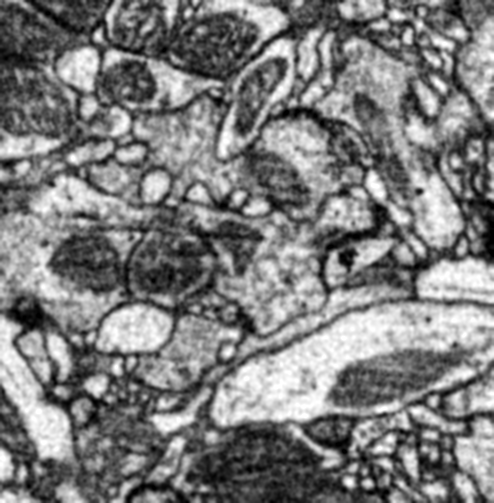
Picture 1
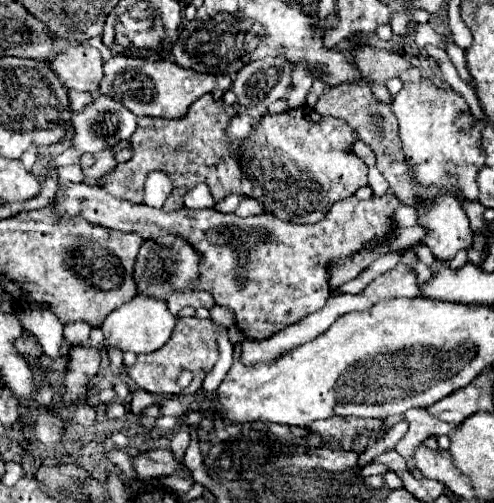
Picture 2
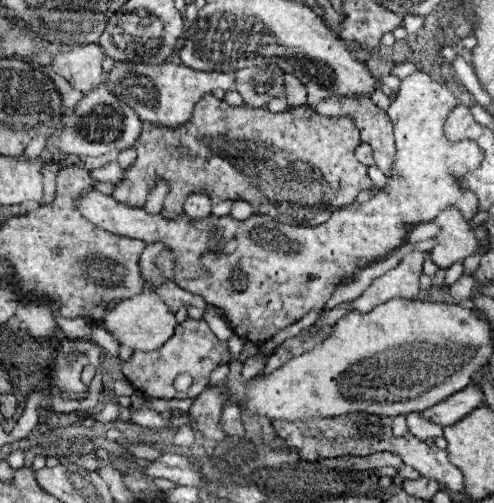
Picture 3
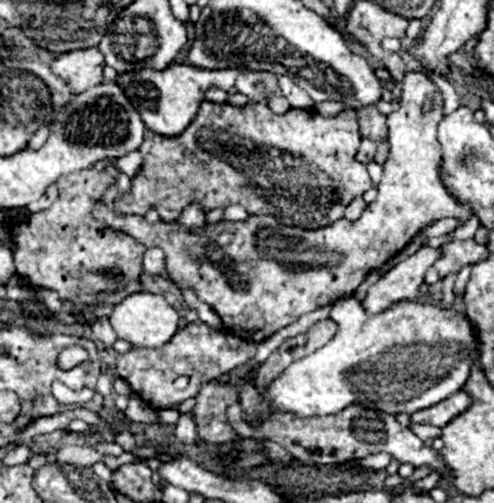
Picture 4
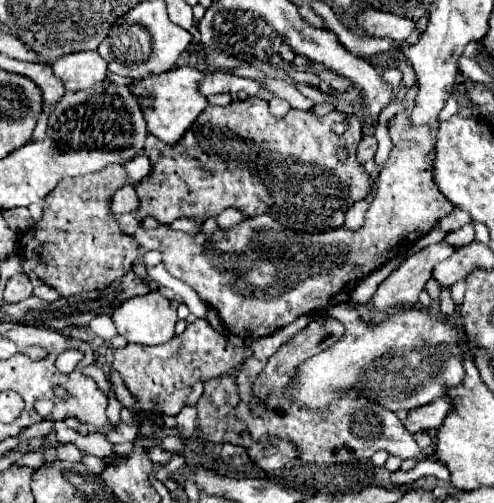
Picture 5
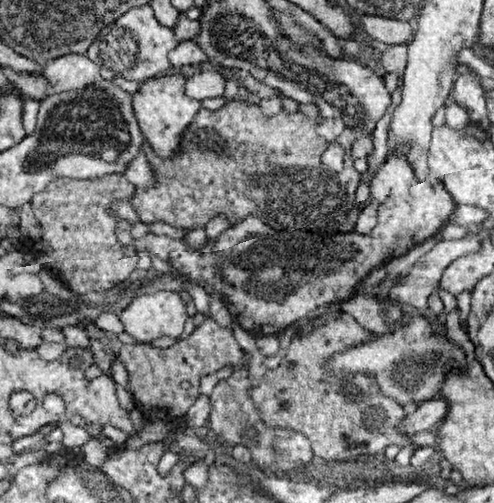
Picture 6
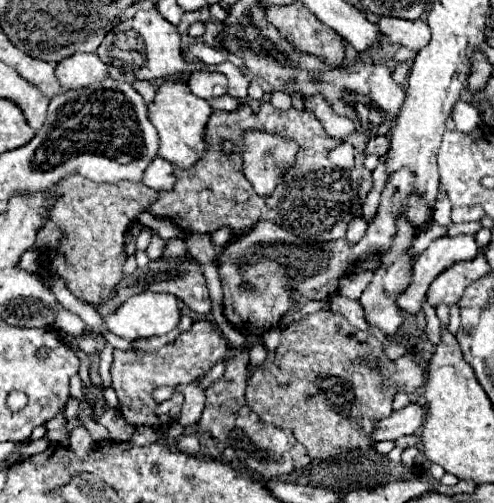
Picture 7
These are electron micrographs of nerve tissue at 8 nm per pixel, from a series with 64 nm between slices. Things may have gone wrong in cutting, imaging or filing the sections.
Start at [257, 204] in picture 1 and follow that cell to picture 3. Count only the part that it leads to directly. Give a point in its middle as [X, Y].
[240, 211]

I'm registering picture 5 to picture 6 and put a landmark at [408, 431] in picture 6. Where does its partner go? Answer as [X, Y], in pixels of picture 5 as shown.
[399, 433]

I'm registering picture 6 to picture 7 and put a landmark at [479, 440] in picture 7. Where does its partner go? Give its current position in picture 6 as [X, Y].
[488, 438]

